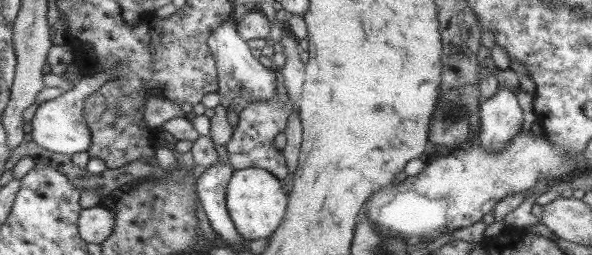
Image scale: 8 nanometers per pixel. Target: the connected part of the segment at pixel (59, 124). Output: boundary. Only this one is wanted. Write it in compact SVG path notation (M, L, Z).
M115 64L110 71L99 72L91 77L82 76L80 80L74 82L73 87L68 92L64 92L56 99L42 103L37 108L31 122L32 131L30 133L34 142L56 155L63 154L70 157L79 152L87 152L92 143L92 137L90 136L88 122L84 118L86 98L110 77L115 77L118 69L119 64Z

